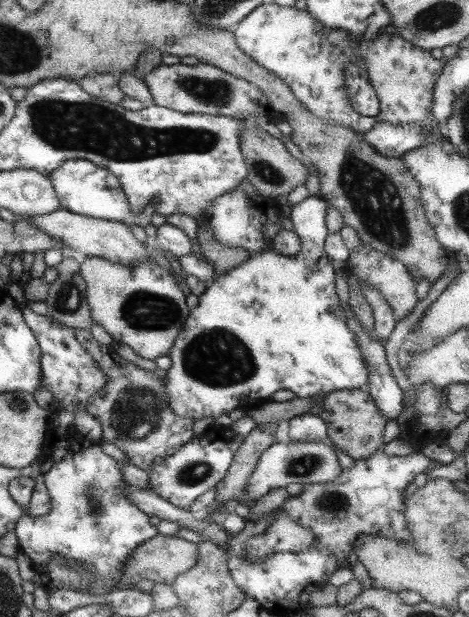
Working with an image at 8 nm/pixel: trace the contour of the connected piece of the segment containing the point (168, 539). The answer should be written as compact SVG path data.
M154 535L150 540L145 540L129 552L122 567L122 574L118 584L120 586L132 586L140 580L150 580L154 584L171 585L180 574L186 573L196 564L196 545L174 536Z

